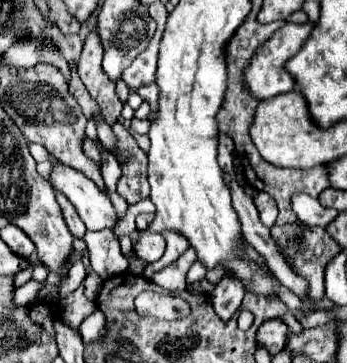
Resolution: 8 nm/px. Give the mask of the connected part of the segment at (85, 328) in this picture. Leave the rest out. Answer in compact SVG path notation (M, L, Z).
M95 308L95 312L91 316L87 316L81 326L79 326L81 338L85 344L93 344L93 342L101 342L107 336L107 328L105 328L105 316L99 308Z

